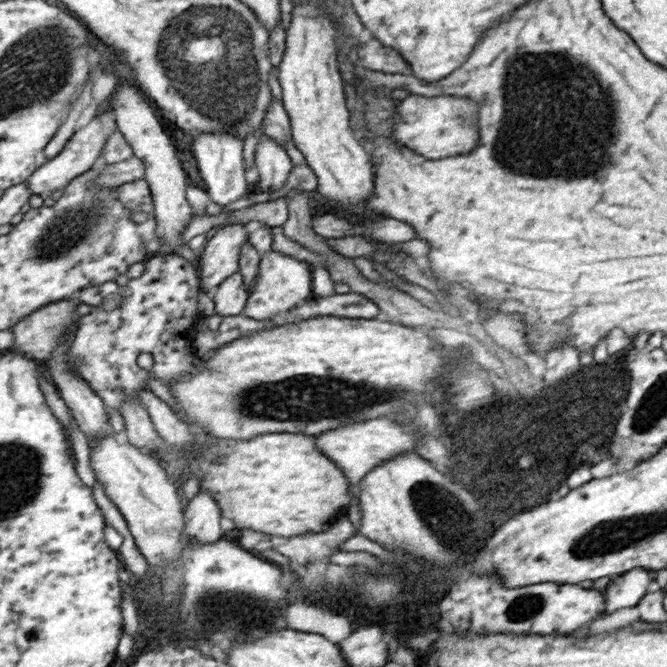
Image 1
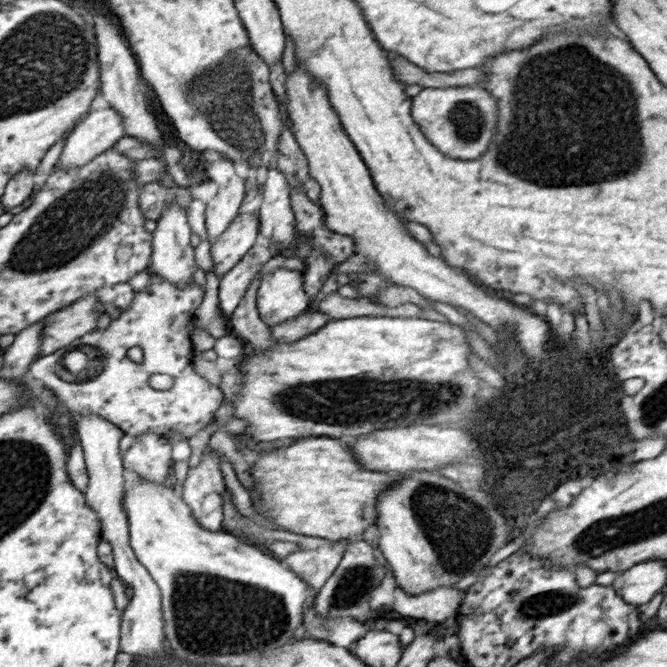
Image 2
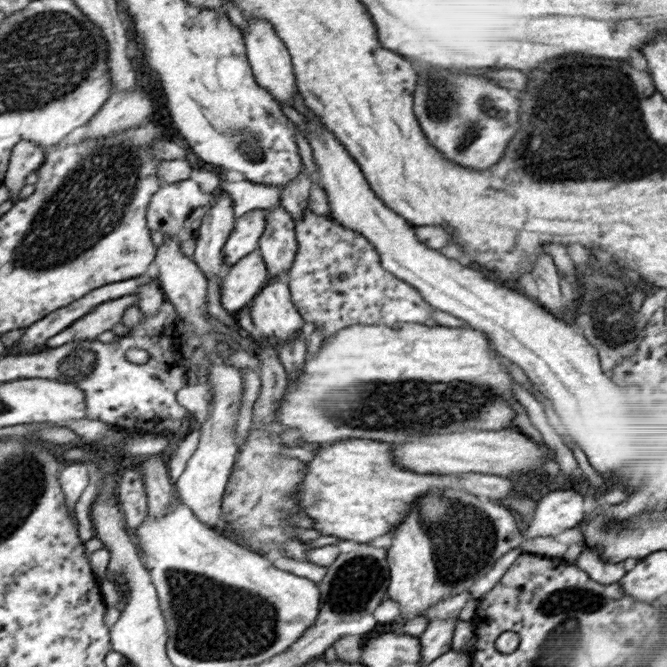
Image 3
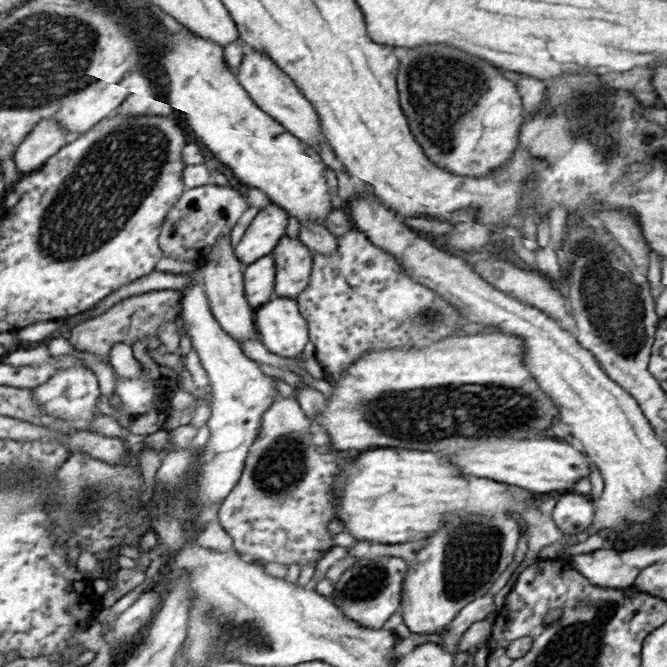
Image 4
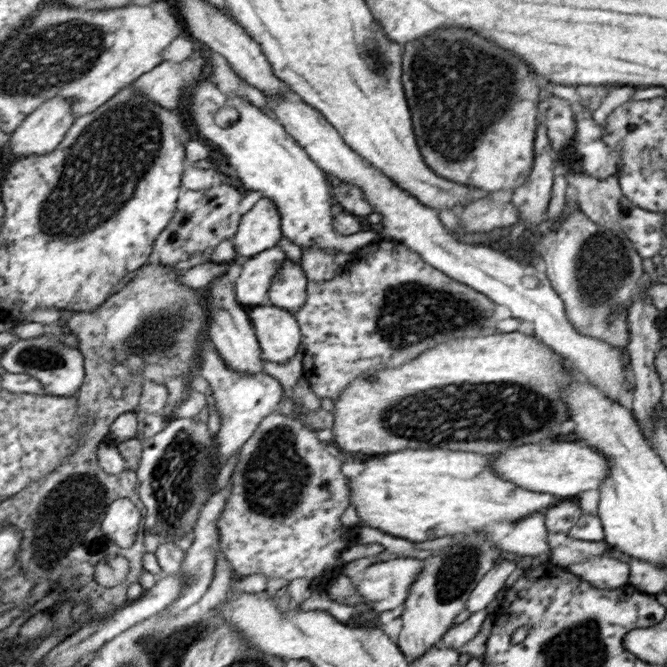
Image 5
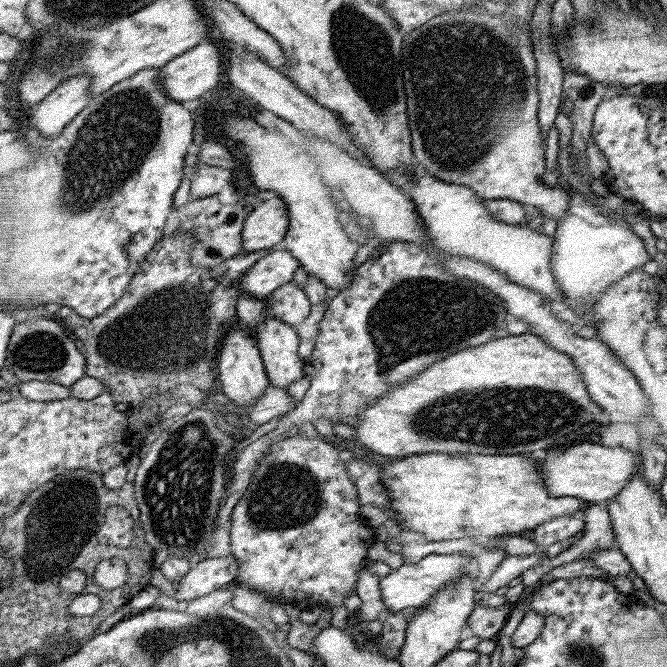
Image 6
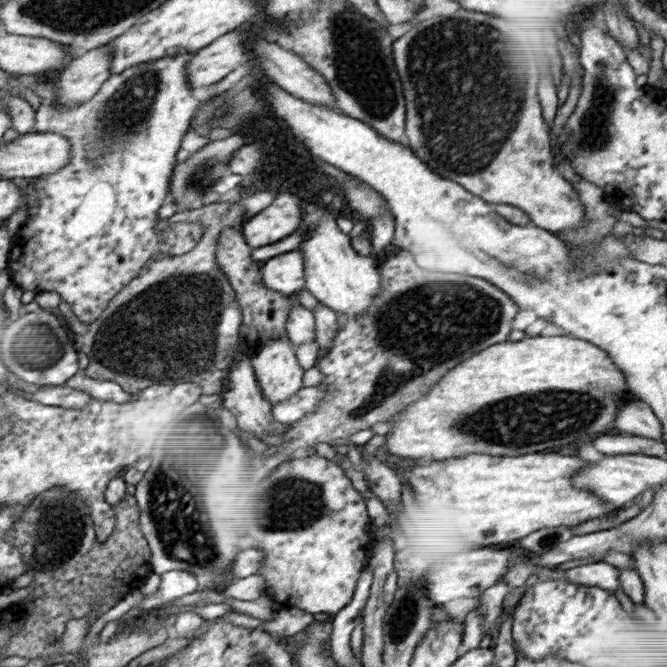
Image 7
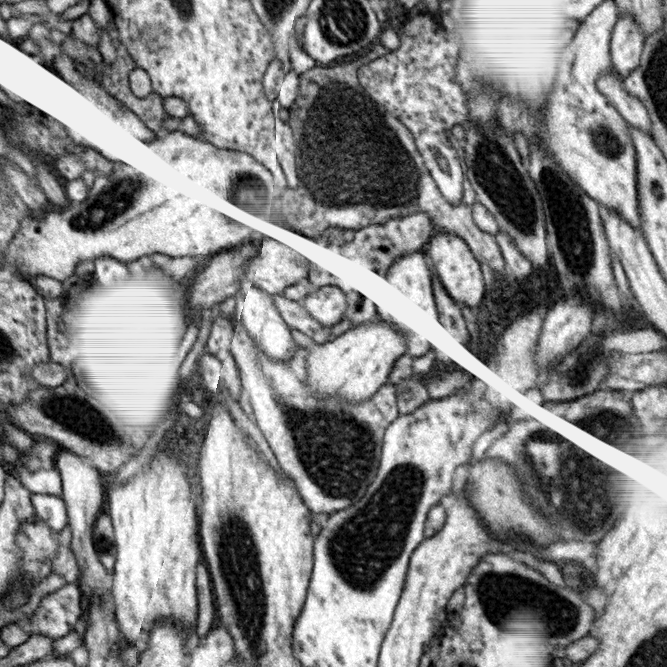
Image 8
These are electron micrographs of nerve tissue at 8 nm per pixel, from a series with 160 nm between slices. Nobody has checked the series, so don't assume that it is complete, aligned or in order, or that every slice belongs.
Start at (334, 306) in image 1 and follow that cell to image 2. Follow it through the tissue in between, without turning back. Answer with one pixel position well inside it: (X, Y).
(307, 323)

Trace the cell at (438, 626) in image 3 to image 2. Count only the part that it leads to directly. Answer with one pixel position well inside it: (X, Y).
(417, 656)

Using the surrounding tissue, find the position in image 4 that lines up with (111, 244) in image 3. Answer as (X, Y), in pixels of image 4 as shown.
(120, 247)

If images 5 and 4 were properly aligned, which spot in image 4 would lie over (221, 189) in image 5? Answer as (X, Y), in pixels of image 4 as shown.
(230, 192)

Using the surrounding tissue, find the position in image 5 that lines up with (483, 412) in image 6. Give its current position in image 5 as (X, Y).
(483, 412)

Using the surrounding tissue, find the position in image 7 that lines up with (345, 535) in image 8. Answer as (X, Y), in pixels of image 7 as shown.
(535, 311)

